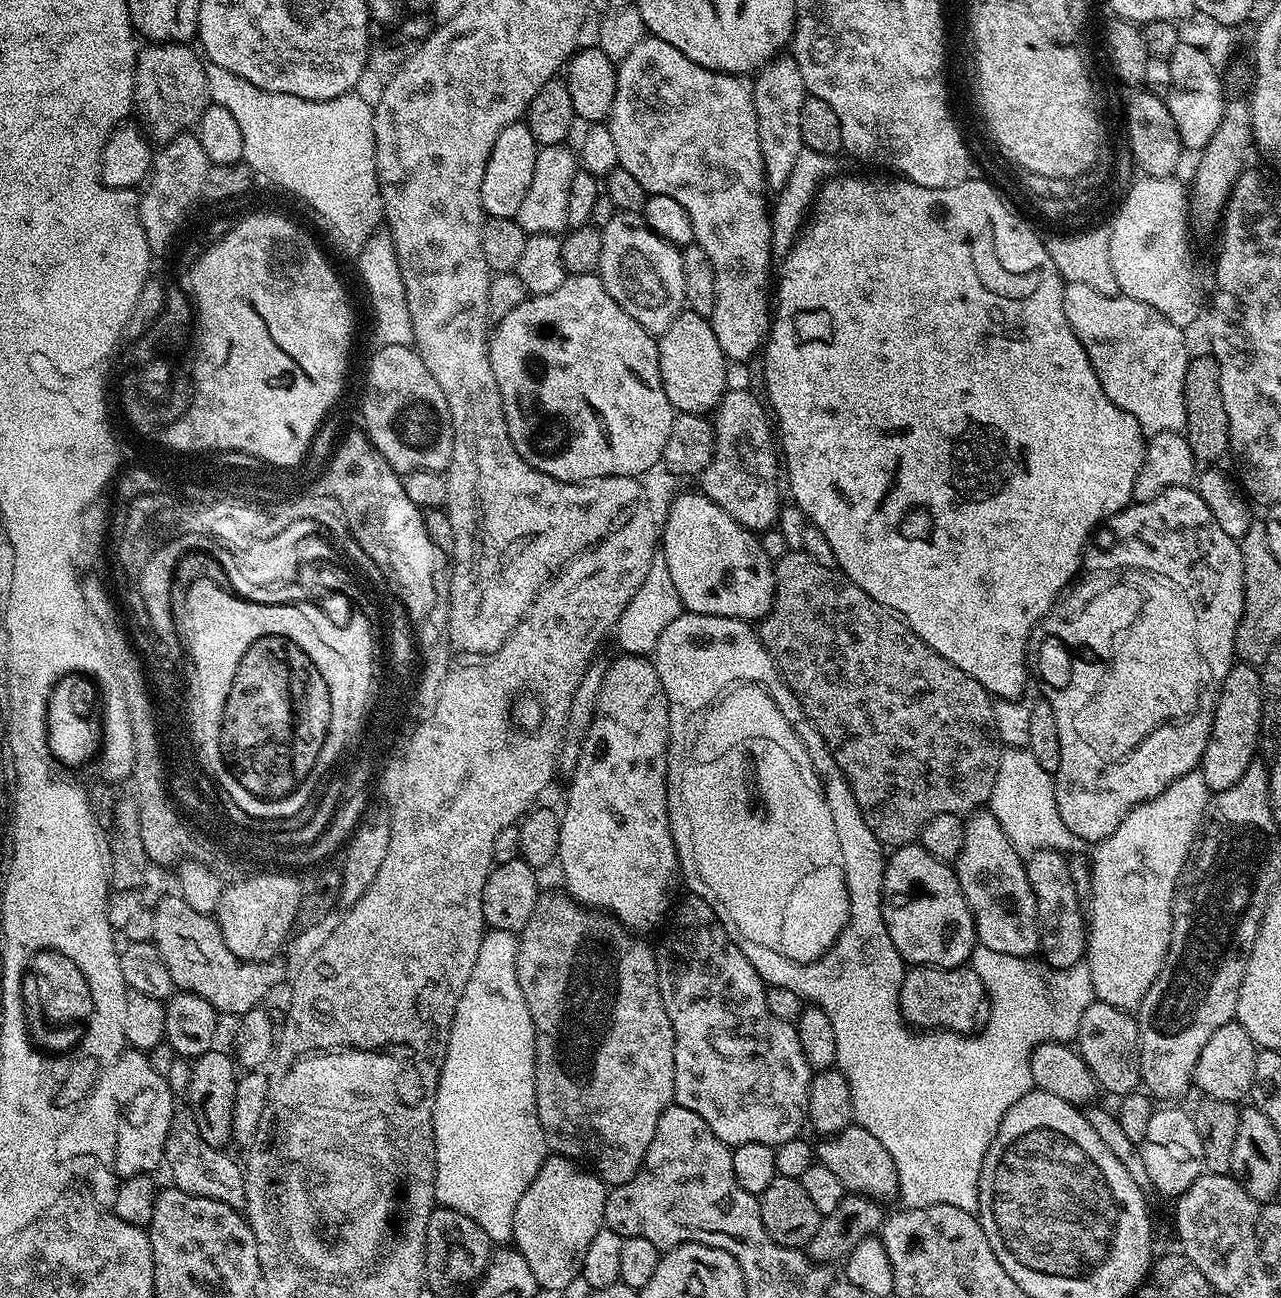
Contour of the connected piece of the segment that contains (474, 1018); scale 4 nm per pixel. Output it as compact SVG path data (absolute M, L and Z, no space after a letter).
M493 928L485 931L482 946L478 946L478 958L474 958L474 970L470 970L470 982L466 982L466 990L462 990L462 998L458 998L458 1006L454 1014L454 1022L450 1026L450 1038L446 1046L446 1058L440 1068L440 1081L436 1087L434 1098L434 1138L436 1139L436 1202L445 1208L453 1208L455 1212L466 1214L478 1226L482 1226L485 1234L492 1239L493 1245L504 1246L512 1240L514 1226L514 1210L518 1206L518 1198L526 1194L526 1186L534 1182L538 1170L549 1155L550 1149L542 1134L542 1126L538 1122L538 1106L536 1105L536 1039L534 1038L534 1022L530 1018L530 1010L526 998L522 994L522 986L518 986L518 946L517 933Z

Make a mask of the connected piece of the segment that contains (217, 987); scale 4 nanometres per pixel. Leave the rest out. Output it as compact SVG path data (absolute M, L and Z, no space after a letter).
M173 894L173 896L164 896L161 898L157 904L154 904L152 908L154 916L154 934L153 941L158 950L158 954L162 958L162 962L166 962L166 970L170 970L170 978L172 979L173 985L181 992L193 992L198 994L202 998L206 998L206 1002L210 1002L210 1006L214 1006L217 1010L217 1013L224 1014L224 1012L229 1012L232 1015L232 1018L239 1018L245 1016L251 1008L263 1005L265 1002L264 999L279 986L280 983L284 980L284 964L283 959L273 958L271 960L243 960L238 958L234 954L234 950L230 950L230 946L226 946L226 942L222 938L222 930L217 926L215 919L211 915L206 913L199 913L198 910L194 910L193 907L188 906L183 898L179 894Z

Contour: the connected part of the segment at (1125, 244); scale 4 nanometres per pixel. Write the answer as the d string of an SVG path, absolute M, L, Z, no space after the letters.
M1144 176L1137 179L1123 193L1124 201L1120 204L1120 209L1116 212L1116 217L1110 221L1110 266L1114 269L1114 278L1118 278L1118 286L1120 287L1121 296L1129 296L1138 302L1146 302L1146 306L1150 306L1154 310L1161 312L1170 322L1174 322L1174 326L1188 330L1190 326L1200 316L1200 280L1196 277L1196 260L1192 257L1192 244L1188 241L1188 228L1190 229L1190 196L1184 188L1179 184L1179 179L1170 176Z

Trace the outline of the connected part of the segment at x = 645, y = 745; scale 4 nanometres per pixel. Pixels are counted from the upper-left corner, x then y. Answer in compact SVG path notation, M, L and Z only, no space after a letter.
M620 654L615 661L611 661L606 678L602 682L602 690L598 698L598 706L594 714L594 722L590 722L588 732L580 745L580 757L575 772L571 773L572 785L568 788L568 805L560 816L560 851L558 865L564 871L564 884L567 895L585 908L595 908L601 912L616 917L625 928L636 934L644 934L647 928L652 928L660 919L669 915L673 907L672 895L676 892L676 884L681 883L680 859L671 836L671 822L667 812L667 768L668 768L668 740L670 736L670 714L668 713L668 699L664 693L662 682L656 673L656 665L647 655Z

